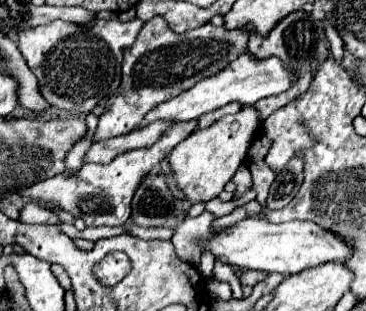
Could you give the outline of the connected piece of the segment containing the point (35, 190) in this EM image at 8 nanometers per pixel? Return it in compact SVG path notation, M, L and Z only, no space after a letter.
M193 119L189 123L175 123L151 147L143 147L143 149L133 149L133 151L121 153L107 165L83 165L71 177L65 177L63 173L55 175L51 179L35 183L29 189L23 189L19 195L43 201L47 205L59 203L75 219L83 219L87 223L87 227L125 225L127 219L131 217L131 201L133 201L133 195L137 191L137 185L141 185L141 181L151 171L151 167L161 163L161 159L165 159L179 141L187 139L197 129L197 125L199 125L197 119Z

